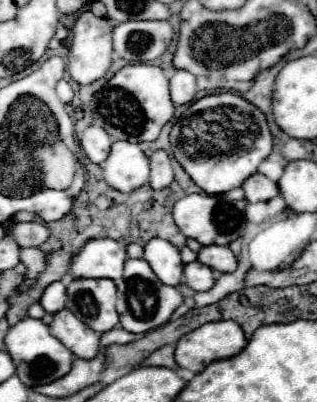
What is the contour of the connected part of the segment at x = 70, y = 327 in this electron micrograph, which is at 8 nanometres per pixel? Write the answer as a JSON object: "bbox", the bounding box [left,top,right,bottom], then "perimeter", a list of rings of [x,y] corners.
{"bbox":[49,309,99,359],"perimeter":[[[61,309],[55,313],[53,321],[49,323],[51,335],[57,337],[75,357],[81,359],[93,359],[99,351],[99,333],[93,329],[87,329],[69,309]]]}

